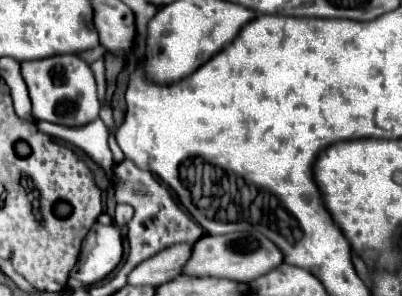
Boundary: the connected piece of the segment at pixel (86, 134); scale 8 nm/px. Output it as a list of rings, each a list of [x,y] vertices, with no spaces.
[[[96,118],[96,122],[88,122],[88,126],[60,126],[60,124],[52,124],[52,122],[40,122],[34,120],[40,132],[46,132],[54,138],[62,138],[64,142],[70,142],[72,146],[84,150],[94,162],[98,162],[106,172],[112,170],[112,158],[110,148],[108,148],[108,128],[104,126],[104,122],[100,118]]]

